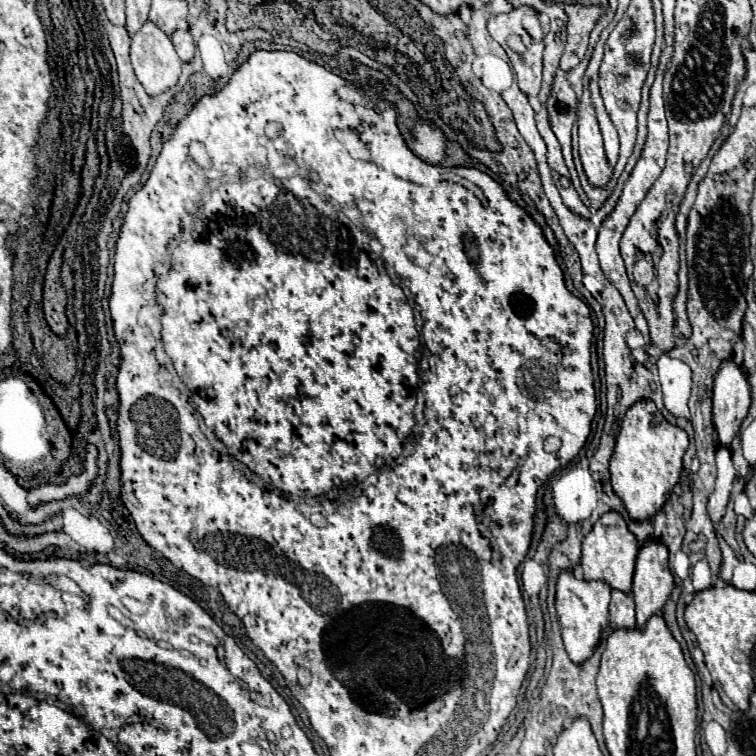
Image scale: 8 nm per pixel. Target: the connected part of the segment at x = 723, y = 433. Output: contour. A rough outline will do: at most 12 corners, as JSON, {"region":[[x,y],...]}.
{"region":[[734,360],[716,372],[718,442],[730,448],[750,408],[748,376]]}

